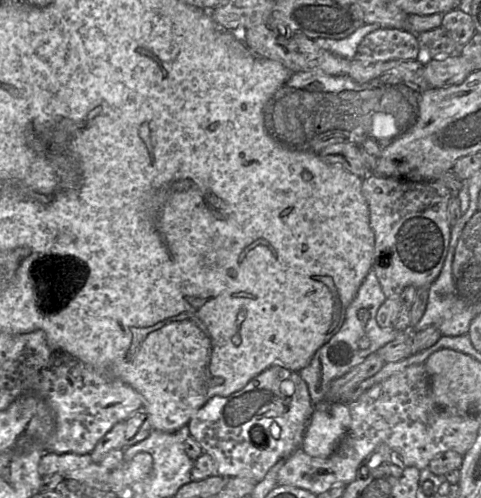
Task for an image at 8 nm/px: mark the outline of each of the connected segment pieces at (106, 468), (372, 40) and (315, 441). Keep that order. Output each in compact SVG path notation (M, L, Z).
M124 450L108 452L100 462L92 460L90 454L46 453L40 460L38 471L44 477L58 473L65 480L78 482L105 482L109 474L124 463Z
M379 28L367 34L357 48L355 59L382 62L392 59L416 59L419 41L416 34L396 28Z
M322 402L316 405L304 433L302 449L311 457L329 457L349 430L351 420L347 404Z

